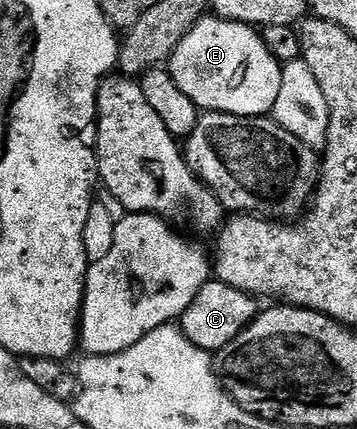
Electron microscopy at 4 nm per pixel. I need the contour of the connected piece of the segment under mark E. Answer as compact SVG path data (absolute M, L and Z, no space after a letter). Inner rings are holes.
M218 17L200 19L177 45L169 60L170 67L171 79L179 86L178 94L191 99L196 107L207 113L263 115L267 111L268 114L274 112L277 93L281 93L282 66L273 53L269 53L262 34L247 23L232 23Z

